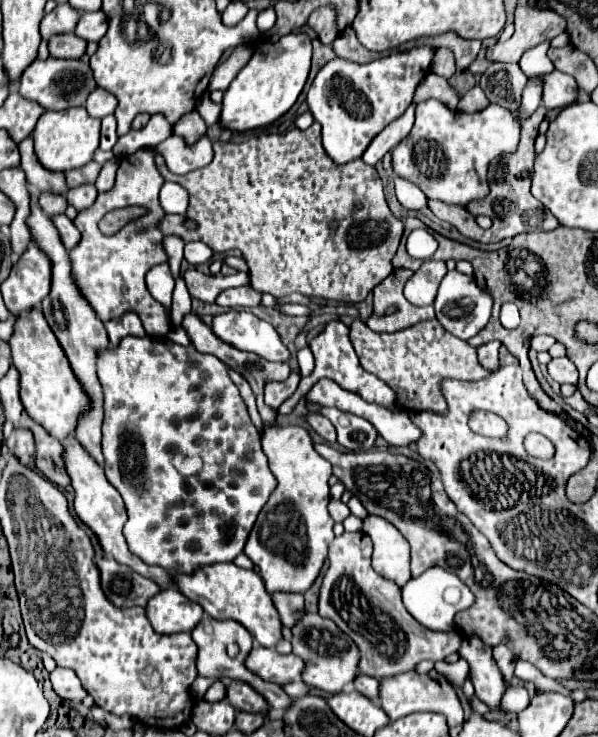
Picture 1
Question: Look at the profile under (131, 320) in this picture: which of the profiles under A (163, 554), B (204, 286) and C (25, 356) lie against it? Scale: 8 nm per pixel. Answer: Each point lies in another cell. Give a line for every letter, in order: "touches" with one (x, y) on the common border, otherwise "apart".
A: touches (124, 337)
B: apart
C: apart

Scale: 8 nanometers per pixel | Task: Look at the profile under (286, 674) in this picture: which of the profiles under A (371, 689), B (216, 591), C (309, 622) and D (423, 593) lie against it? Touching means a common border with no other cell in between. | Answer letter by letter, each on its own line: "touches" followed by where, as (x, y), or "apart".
A: apart
B: touches (264, 647)
C: touches (302, 660)
D: apart

